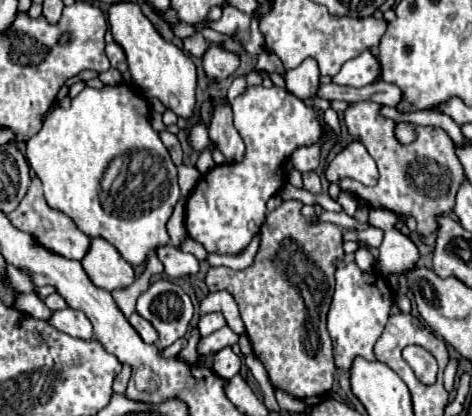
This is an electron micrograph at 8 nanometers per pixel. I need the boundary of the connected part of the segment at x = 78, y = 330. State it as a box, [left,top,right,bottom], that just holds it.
[49,308,93,340]

